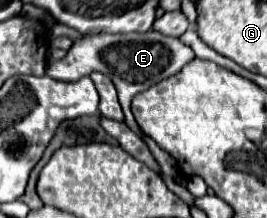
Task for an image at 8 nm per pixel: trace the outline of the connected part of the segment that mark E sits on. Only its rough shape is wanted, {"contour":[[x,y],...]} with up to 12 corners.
{"contour":[[155,30],[73,40],[45,74],[105,74],[141,139],[131,98],[195,58]]}

